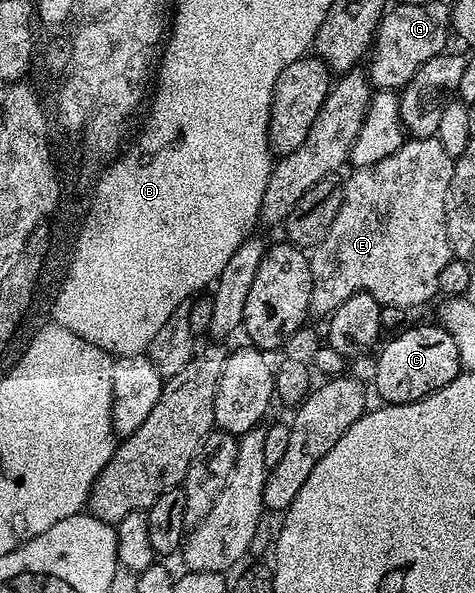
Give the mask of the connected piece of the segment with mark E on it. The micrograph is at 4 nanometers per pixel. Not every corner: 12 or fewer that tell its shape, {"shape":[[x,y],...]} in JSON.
{"shape":[[409,138],[355,168],[310,251],[313,316],[437,298],[453,162]]}

